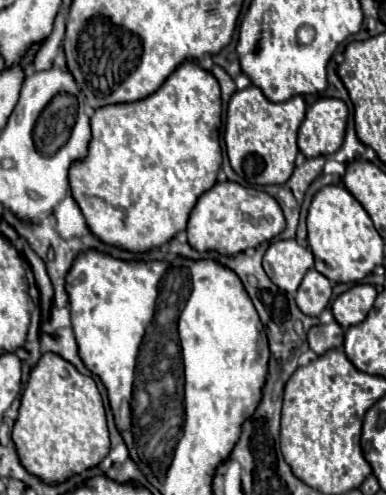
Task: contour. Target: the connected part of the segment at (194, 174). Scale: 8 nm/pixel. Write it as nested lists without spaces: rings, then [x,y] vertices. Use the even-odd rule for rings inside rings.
[[[196,60],[182,62],[156,92],[142,100],[96,108],[90,118],[92,140],[88,154],[70,166],[70,190],[90,232],[106,244],[130,252],[144,252],[152,246],[162,246],[184,230],[198,196],[216,182],[222,164],[220,124],[220,84],[212,72],[200,68]]]

